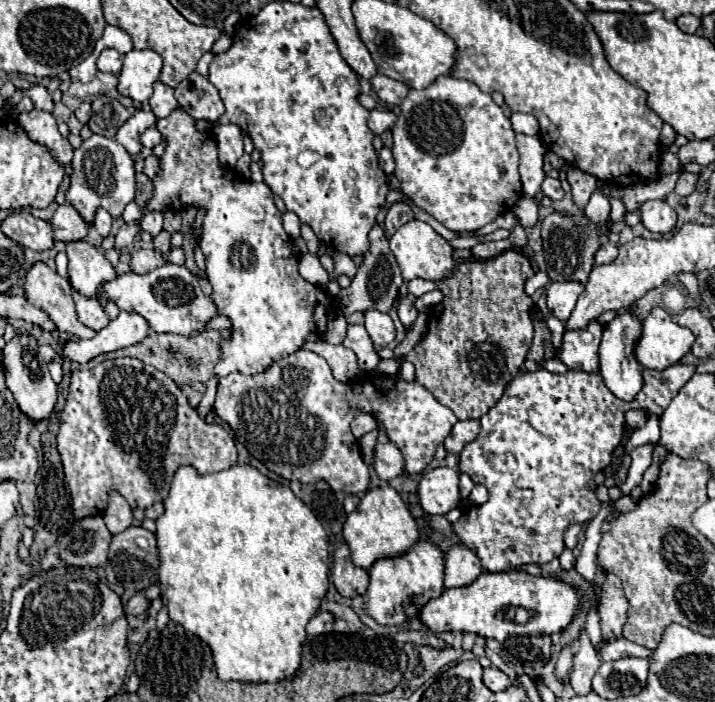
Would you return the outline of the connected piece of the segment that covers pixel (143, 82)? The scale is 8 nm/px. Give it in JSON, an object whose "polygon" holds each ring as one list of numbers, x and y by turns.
{"polygon":[[132,49,124,55,124,65,118,77,118,93,126,93,136,101,144,103,152,95,152,85,158,81,164,59,152,49]]}

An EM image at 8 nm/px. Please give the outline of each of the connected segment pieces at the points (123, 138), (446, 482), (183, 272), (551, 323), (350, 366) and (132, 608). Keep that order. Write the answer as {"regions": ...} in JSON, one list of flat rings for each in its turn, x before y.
{"regions":[[[136,109,136,111,132,113,132,117,118,129,116,141,118,141,120,145,124,145,124,149,126,149,130,155,136,155,136,153,142,149,142,145,140,145,140,135,142,135,148,127,152,127,154,121,156,121,156,117,154,117,152,111]],[[450,467,428,469,418,483,418,497,428,515,446,515,460,501,458,473]],[[166,261,162,267,148,271,144,275,126,273,116,277,114,281,104,283,104,291,100,291,96,299,98,301,112,299,120,309,140,313,142,317,146,317,148,325,156,333,174,333,182,337,194,337,206,331,208,321,218,315,216,305,202,293,200,279,186,267,174,265,170,261]],[[552,313,548,315,546,323,548,323,550,335,552,335,552,343,554,343,556,347,560,347,560,339,562,339,562,335,564,335,564,323,562,323,560,319,556,319]],[[326,341,322,343,306,343,302,349,314,351,322,355,332,369,336,379,356,379,358,371,358,357,350,349,342,349,342,345,330,345]],[[136,593,136,595,132,595,132,597,130,597,126,611,128,611,130,615,140,615,140,613,146,613,146,611,148,611,148,607,150,607,148,597,146,597,144,593]]]}

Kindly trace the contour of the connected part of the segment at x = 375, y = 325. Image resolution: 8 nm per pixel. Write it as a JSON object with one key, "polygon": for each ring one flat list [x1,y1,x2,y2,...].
{"polygon":[[366,311,364,313,364,327,372,339,374,345,378,347,384,347,388,345,394,337,396,337,396,331,394,331,394,323,390,319,388,313,380,313,380,311]]}

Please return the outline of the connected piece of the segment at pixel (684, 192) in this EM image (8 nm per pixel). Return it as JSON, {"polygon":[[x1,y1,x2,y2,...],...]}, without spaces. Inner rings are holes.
{"polygon":[[684,171,684,173,680,175,674,191,676,191,680,197,688,197,688,195,692,195,692,191,696,189,696,181,698,181,698,175,692,175,692,173]]}

